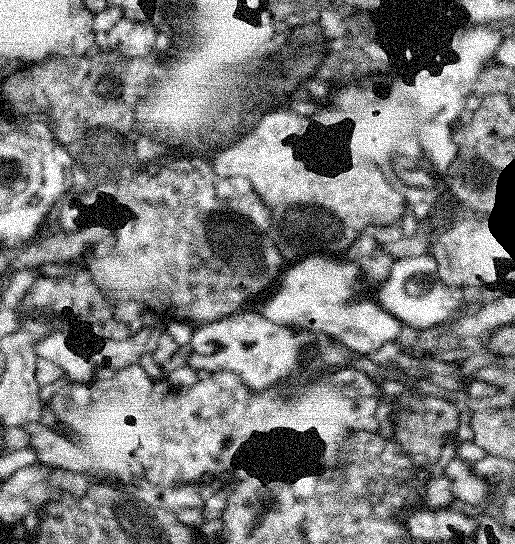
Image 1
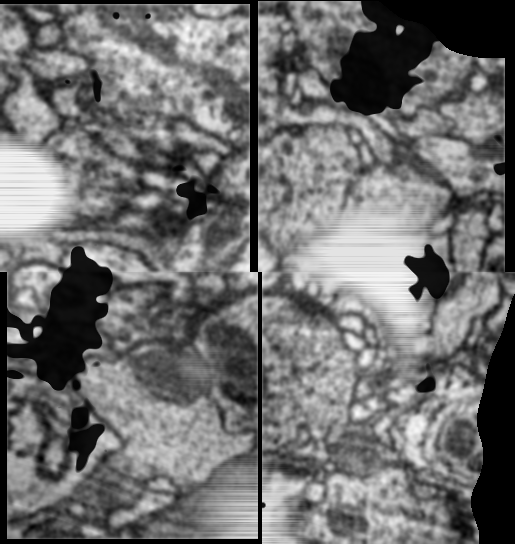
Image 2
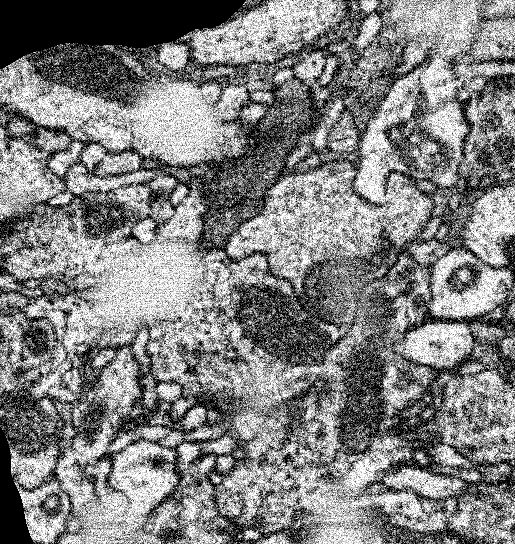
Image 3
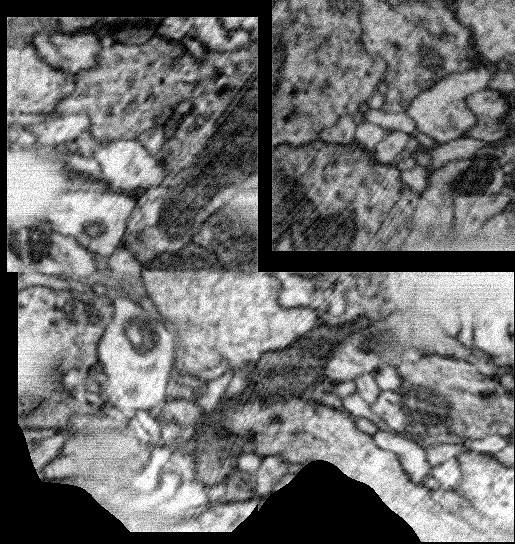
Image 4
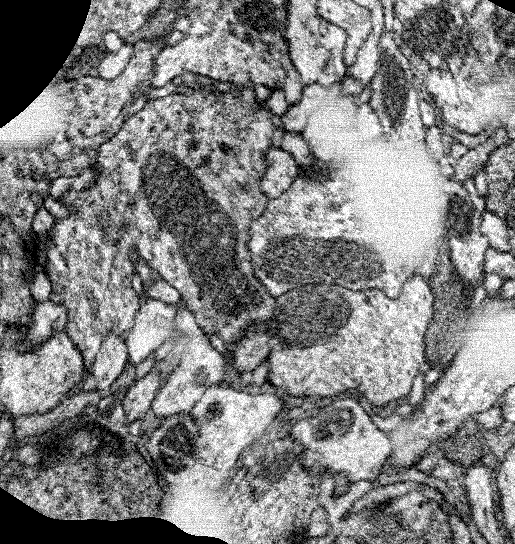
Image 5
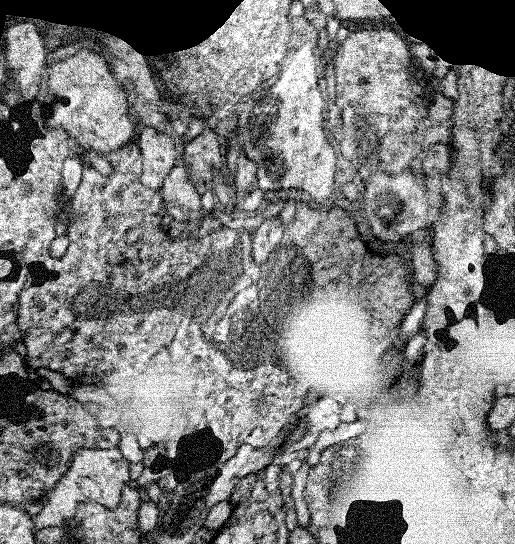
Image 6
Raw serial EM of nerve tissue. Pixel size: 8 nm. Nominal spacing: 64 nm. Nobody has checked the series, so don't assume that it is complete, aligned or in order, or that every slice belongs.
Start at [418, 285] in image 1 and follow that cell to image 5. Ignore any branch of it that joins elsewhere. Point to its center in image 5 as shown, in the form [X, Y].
[198, 368]

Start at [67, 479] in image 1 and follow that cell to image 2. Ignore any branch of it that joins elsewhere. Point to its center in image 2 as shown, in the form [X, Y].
[428, 122]

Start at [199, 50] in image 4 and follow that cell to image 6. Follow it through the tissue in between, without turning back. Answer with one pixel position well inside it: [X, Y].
[58, 247]

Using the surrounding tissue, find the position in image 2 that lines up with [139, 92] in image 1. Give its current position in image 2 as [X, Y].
[309, 511]

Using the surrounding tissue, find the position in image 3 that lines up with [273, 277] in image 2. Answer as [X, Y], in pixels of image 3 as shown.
[279, 418]

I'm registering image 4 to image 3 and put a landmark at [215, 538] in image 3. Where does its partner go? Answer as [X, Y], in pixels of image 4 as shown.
[395, 38]

